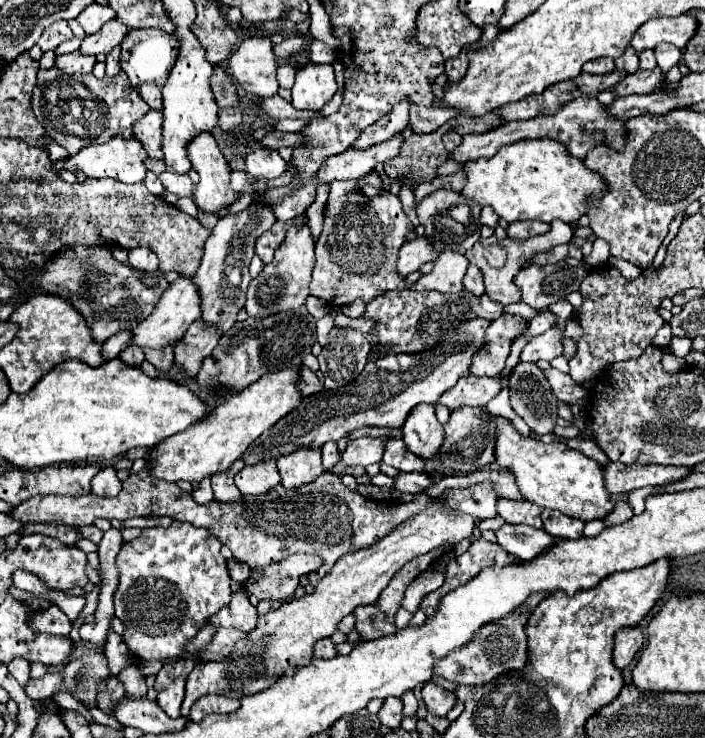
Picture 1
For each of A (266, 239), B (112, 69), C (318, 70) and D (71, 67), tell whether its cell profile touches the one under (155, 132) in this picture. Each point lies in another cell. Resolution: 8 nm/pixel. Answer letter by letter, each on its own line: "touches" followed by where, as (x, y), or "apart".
A: apart
B: apart
C: apart
D: apart

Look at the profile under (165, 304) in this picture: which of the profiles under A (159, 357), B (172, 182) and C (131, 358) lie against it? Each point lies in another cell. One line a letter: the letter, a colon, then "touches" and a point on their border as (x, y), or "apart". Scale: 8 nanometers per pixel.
A: touches (158, 346)
B: apart
C: touches (137, 344)

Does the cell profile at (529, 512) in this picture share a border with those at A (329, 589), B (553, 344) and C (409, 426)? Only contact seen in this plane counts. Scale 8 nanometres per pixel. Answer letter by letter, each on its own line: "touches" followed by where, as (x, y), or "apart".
A: touches (496, 505)
B: apart
C: apart

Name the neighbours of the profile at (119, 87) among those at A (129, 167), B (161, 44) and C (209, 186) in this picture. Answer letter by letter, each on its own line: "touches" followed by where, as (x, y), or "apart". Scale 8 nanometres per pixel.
A: touches (102, 143)
B: touches (135, 89)
C: apart

